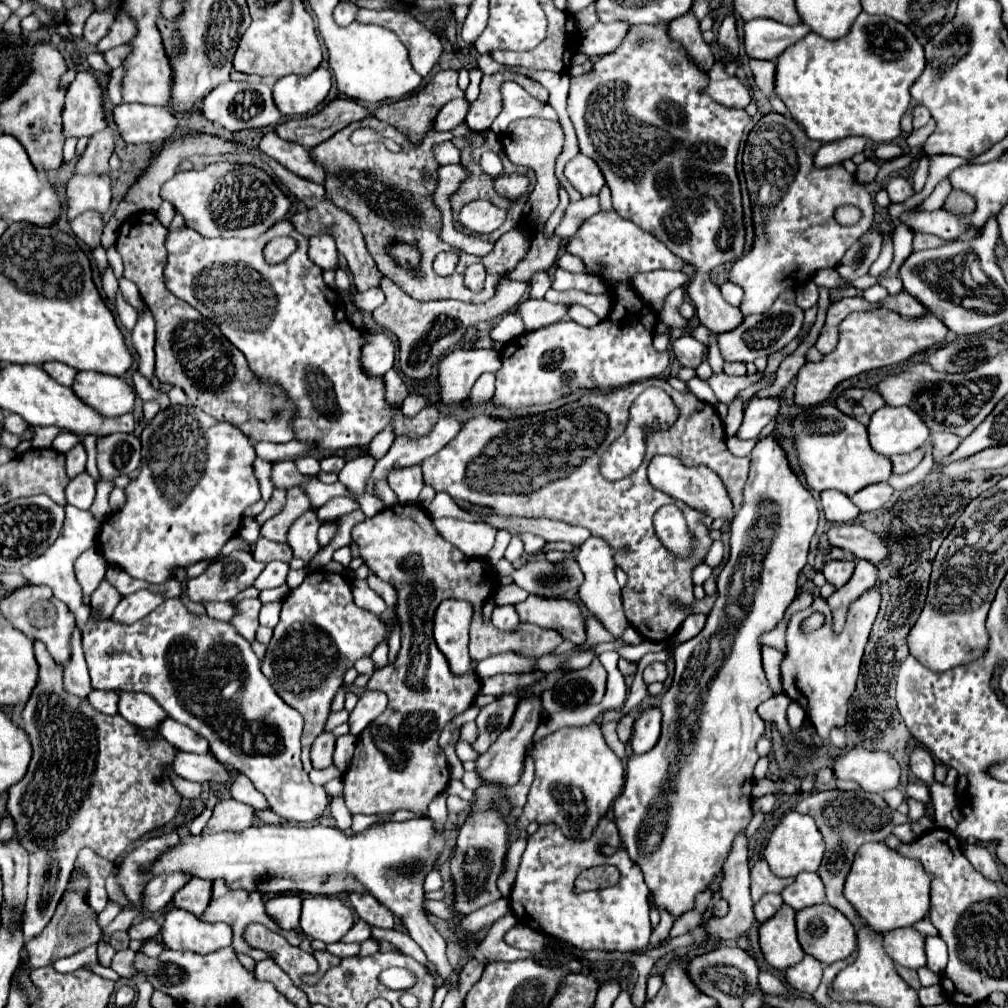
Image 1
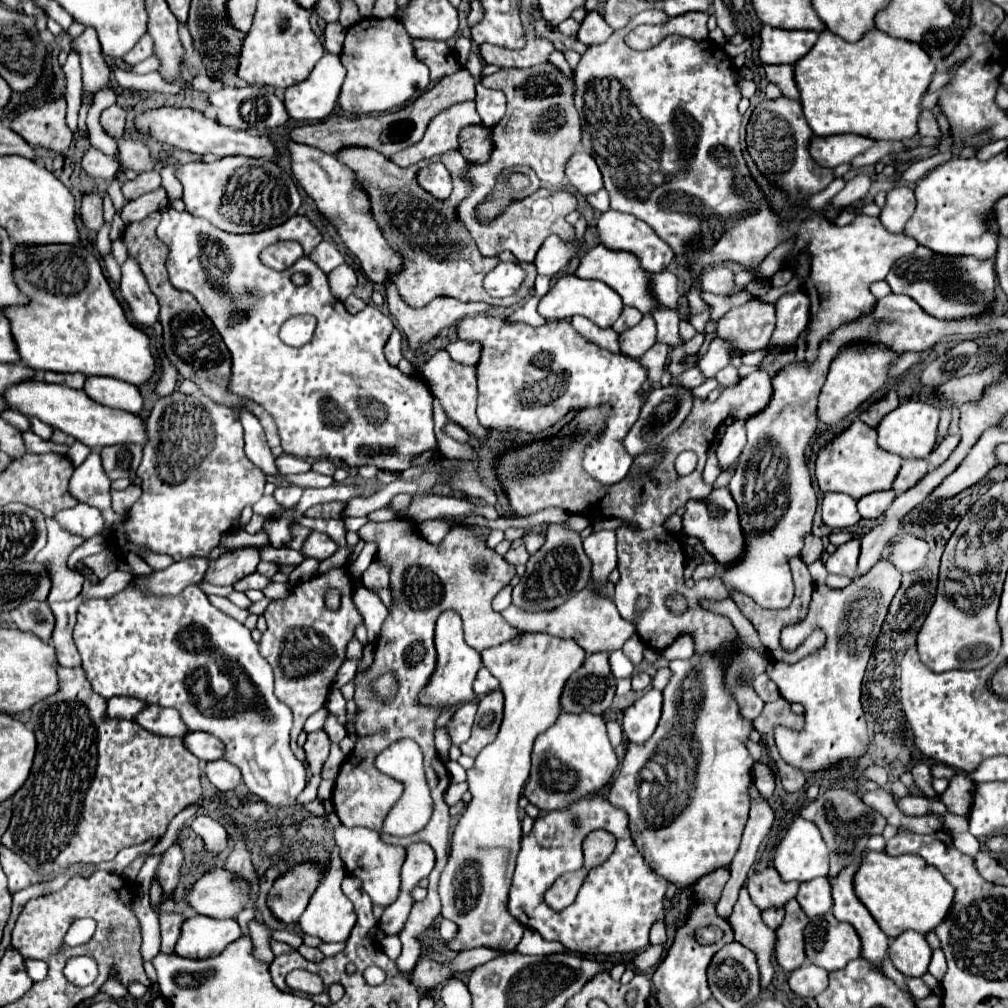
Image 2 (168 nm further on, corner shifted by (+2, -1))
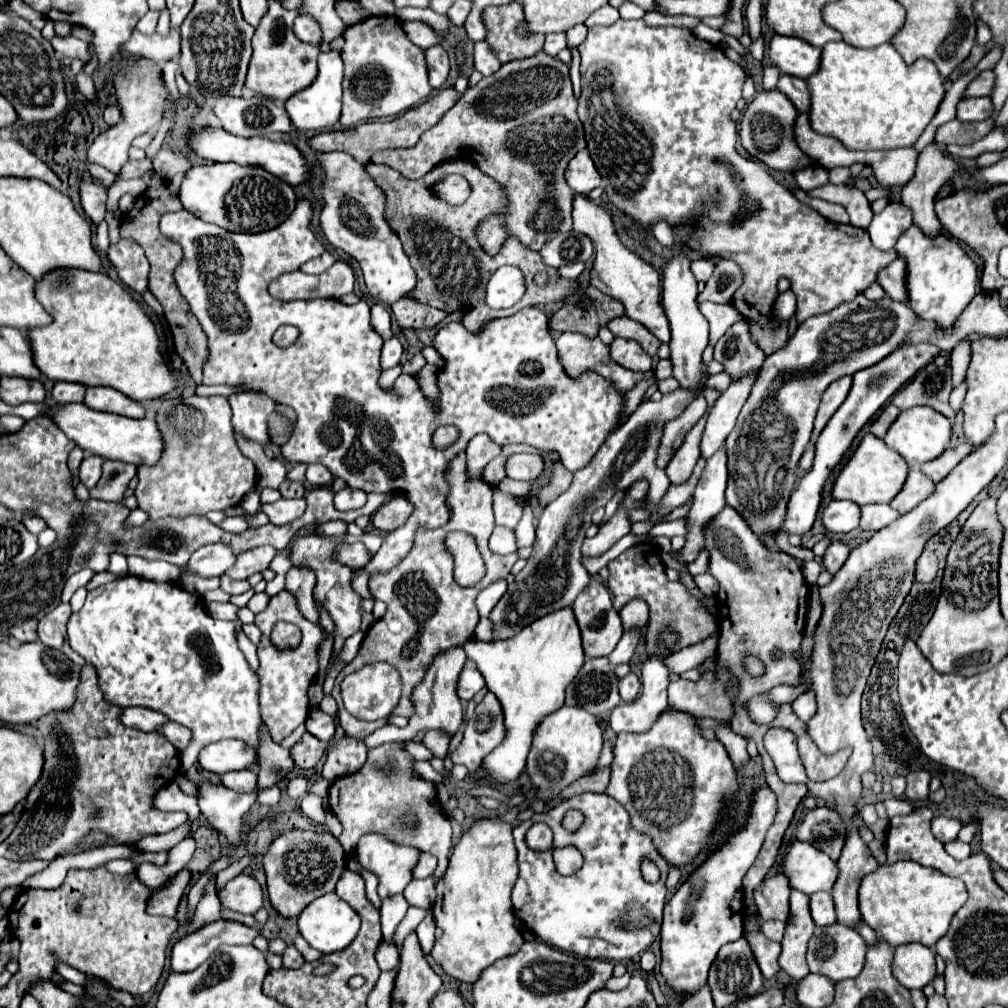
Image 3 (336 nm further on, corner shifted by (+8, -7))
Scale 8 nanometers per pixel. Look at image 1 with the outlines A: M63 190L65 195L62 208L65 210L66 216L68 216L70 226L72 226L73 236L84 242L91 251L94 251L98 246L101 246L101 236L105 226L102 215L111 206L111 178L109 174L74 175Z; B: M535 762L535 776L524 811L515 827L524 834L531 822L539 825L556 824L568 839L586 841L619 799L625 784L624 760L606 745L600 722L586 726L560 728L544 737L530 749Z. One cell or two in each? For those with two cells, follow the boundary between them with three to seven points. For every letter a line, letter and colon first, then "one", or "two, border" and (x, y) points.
A: two, border (101, 215), (97, 211), (86, 210), (76, 215), (70, 221)
B: one

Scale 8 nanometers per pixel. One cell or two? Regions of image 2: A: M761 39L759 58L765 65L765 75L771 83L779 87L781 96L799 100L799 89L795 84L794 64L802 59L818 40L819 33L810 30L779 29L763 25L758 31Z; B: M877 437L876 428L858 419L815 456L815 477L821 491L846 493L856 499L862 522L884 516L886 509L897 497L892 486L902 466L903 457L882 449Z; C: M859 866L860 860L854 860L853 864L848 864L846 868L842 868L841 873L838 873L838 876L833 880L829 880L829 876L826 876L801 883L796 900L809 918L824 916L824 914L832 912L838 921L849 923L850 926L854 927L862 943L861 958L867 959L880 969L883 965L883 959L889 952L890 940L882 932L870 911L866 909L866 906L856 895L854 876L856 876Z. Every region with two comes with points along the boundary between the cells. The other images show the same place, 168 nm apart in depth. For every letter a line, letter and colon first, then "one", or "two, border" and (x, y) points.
A: two, border (764, 64), (787, 63), (792, 66)
B: two, border (891, 489), (875, 490), (857, 500)
C: two, border (831, 880), (831, 896), (831, 911)

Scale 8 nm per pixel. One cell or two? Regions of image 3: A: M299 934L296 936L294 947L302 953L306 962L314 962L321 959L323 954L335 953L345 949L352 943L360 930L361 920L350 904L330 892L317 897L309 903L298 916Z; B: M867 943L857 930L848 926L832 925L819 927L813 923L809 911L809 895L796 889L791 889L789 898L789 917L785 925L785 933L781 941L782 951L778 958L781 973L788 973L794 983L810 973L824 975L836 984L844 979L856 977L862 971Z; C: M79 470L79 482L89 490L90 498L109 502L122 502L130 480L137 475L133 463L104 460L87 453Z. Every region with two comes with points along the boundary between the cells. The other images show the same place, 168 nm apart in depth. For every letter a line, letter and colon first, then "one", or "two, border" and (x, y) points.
A: two, border (299, 933), (313, 948), (322, 954)
B: two, border (815, 926), (807, 940), (805, 953), (806, 964), (810, 972)
C: two, border (104, 460), (100, 468), (99, 479), (89, 490)

